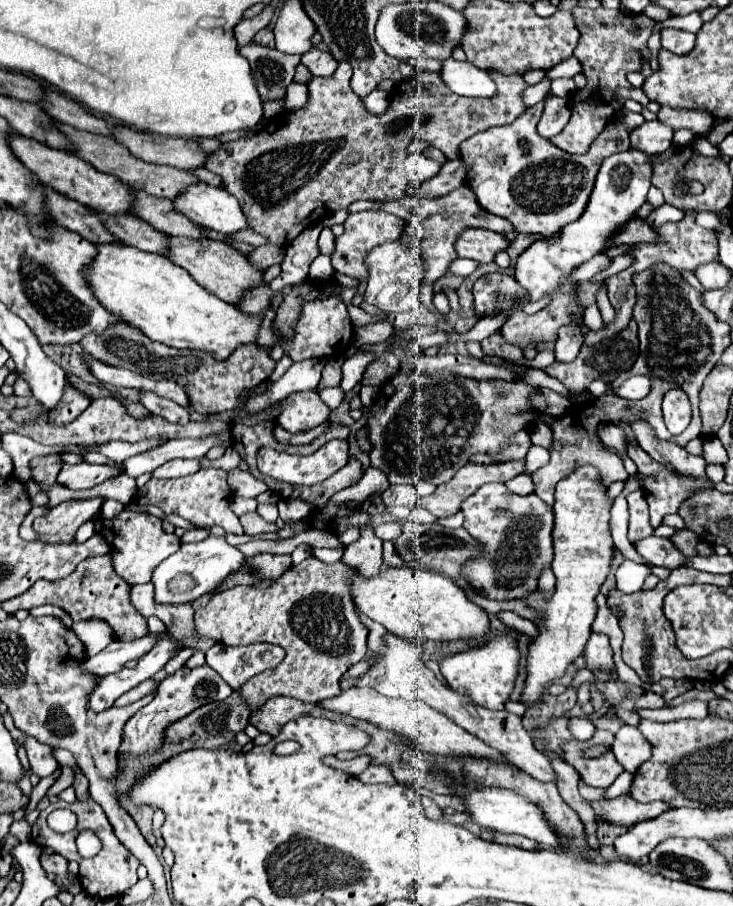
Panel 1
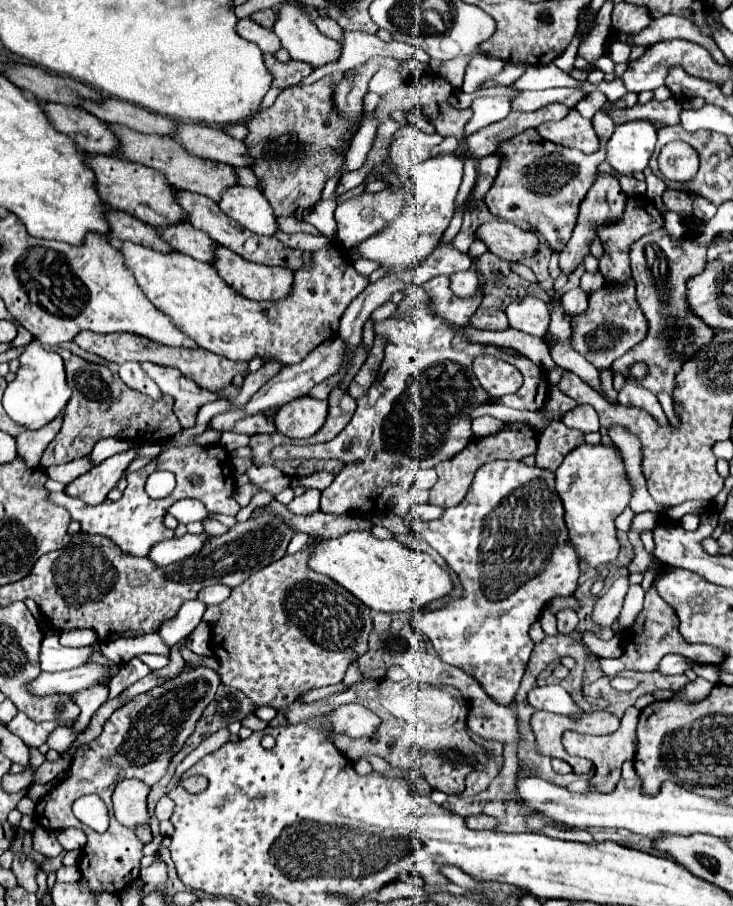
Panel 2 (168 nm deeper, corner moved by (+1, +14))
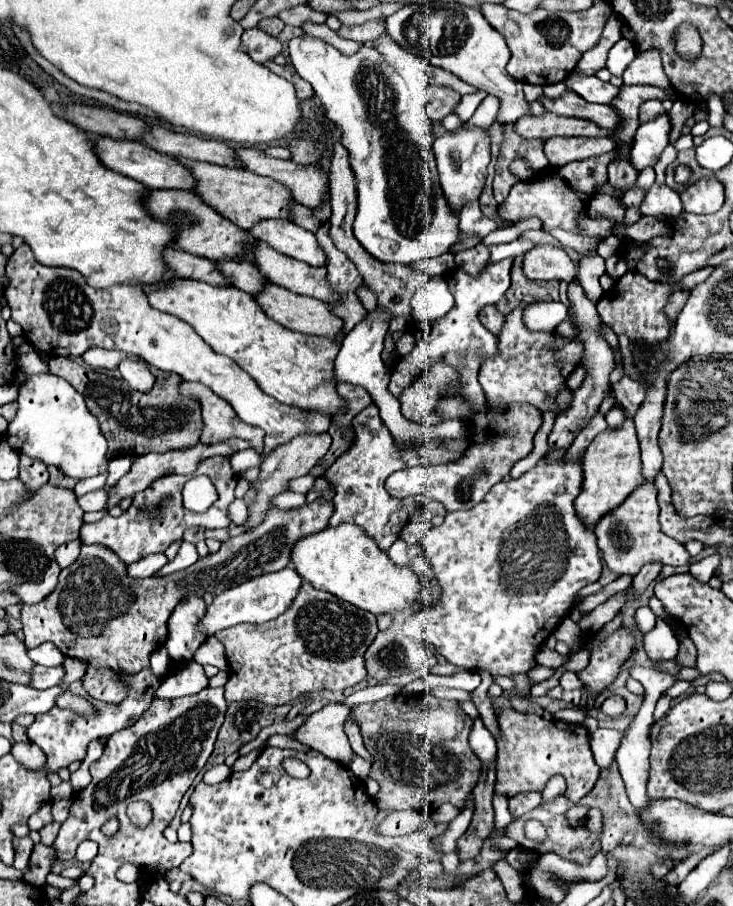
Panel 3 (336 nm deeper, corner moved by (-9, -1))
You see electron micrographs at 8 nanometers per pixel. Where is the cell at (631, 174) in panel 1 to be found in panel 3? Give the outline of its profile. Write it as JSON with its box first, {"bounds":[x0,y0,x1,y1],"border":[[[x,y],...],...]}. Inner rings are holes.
{"bounds":[629,112,671,172],"border":[[[663,112],[659,118],[645,122],[637,128],[633,136],[631,152],[629,152],[629,162],[637,172],[645,168],[653,168],[657,164],[663,148],[667,146],[669,130],[671,126],[669,126],[667,112]]]}

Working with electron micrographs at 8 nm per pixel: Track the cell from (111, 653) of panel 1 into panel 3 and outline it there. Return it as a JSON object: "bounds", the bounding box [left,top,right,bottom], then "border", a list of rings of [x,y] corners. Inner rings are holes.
{"bounds":[31,666,65,690],"border":[[[35,666],[33,676],[31,676],[31,686],[37,690],[45,690],[51,686],[61,686],[65,678],[65,668],[63,666]]]}

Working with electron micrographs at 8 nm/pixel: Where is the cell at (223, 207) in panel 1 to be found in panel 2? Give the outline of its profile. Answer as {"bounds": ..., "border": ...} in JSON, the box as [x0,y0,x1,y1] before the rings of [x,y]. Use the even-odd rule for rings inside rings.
{"bounds":[219,185,279,237],"border":[[[241,185],[231,187],[223,193],[219,207],[225,209],[225,213],[233,217],[237,223],[241,223],[245,229],[251,229],[257,235],[271,237],[279,231],[277,217],[259,189]]]}

